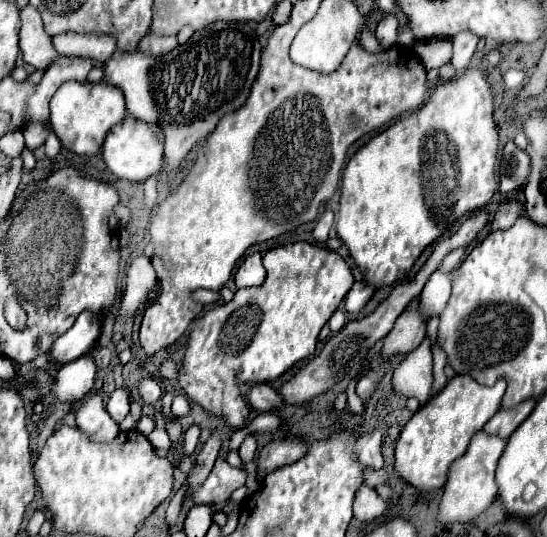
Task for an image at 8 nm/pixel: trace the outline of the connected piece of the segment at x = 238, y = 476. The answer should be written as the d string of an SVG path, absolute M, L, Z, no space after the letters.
M219 457L215 461L213 471L205 479L193 495L189 495L191 503L215 503L215 507L221 507L235 489L243 487L247 481L247 471L243 467L231 467L225 457Z

